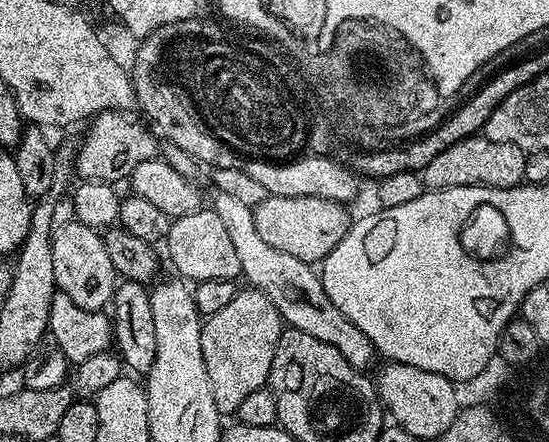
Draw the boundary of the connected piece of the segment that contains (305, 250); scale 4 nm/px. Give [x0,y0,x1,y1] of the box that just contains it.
[253,195,353,265]

